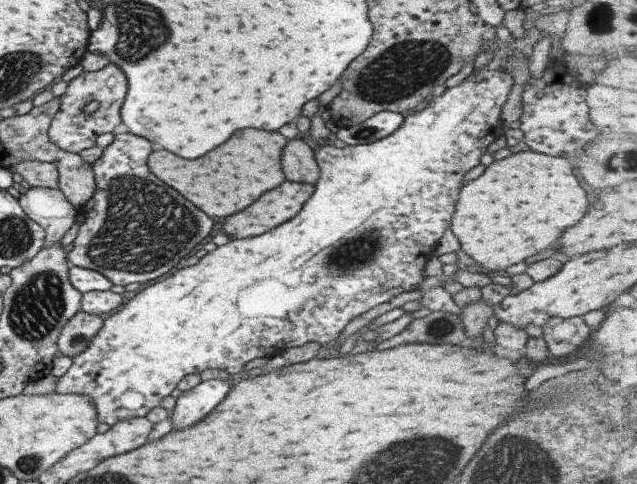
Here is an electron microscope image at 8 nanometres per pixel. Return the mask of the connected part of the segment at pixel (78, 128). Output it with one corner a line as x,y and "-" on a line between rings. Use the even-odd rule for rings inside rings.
108,63
106,66
94,72
80,73
68,82
65,91
58,97
60,106
52,118
47,137
52,144
63,151
79,153
81,150
94,146
94,140
105,132
113,132
114,128
120,124
120,107
126,96
126,80
120,68
115,64
-
91,100
99,102
93,114
86,115
83,108

